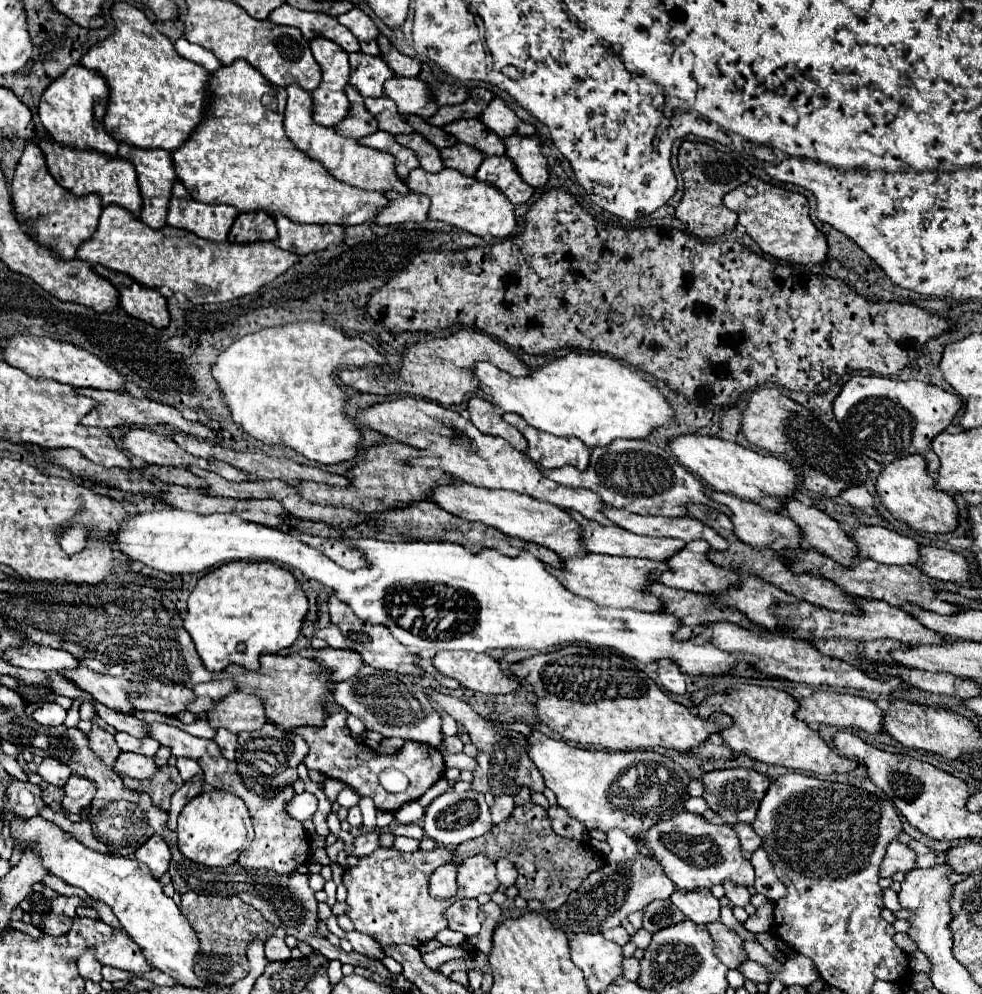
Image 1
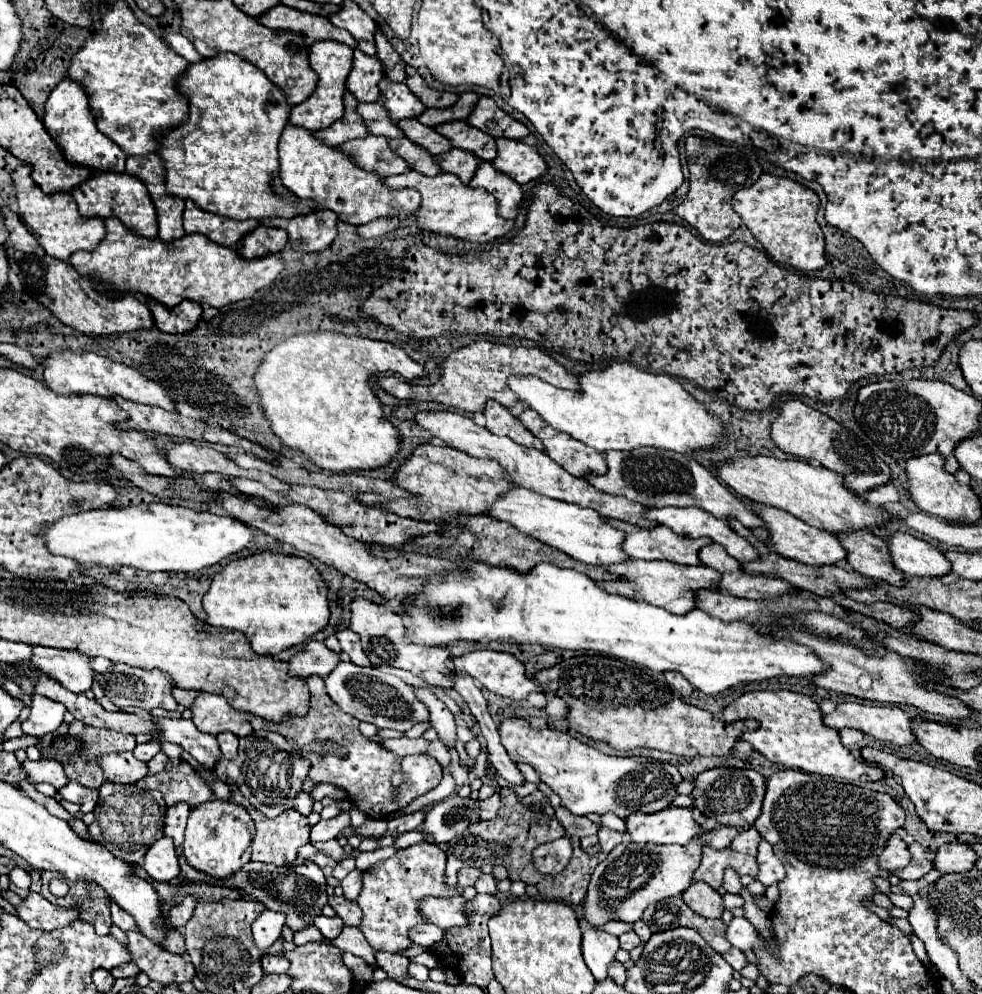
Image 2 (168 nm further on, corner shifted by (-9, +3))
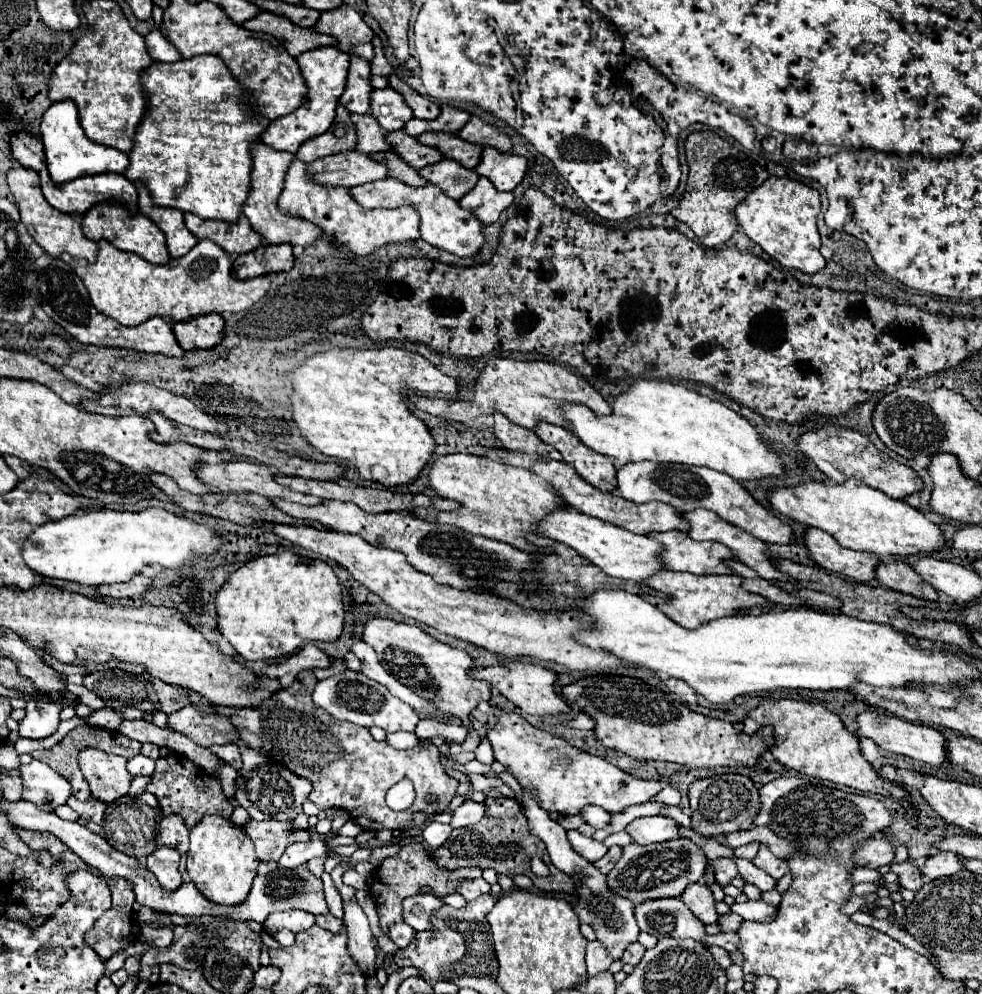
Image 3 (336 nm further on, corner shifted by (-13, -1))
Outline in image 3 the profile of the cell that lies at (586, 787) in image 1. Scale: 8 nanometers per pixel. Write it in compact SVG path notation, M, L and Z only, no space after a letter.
M502 713L486 737L494 749L494 759L506 765L520 785L534 787L544 809L562 815L580 815L588 805L598 805L608 813L622 813L626 807L646 803L664 787L672 785L668 779L634 777L602 757L590 755L548 731L532 727L518 713Z

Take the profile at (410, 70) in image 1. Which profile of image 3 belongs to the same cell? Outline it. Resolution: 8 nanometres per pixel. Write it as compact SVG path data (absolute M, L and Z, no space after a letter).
M374 37L372 45L374 45L374 53L376 53L376 57L370 61L370 65L372 65L372 85L376 89L384 89L384 87L388 87L388 77L394 73L394 67L384 57L380 37Z

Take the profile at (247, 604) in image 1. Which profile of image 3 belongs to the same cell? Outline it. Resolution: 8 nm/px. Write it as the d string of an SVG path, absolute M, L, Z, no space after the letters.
M292 551L256 557L236 569L216 595L216 613L218 631L246 661L284 657L308 641L334 641L340 637L344 625L340 583L332 567L320 559L300 557Z

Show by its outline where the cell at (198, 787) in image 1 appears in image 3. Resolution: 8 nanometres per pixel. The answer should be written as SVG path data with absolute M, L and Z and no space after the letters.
M178 815L162 817L158 831L158 847L172 847L180 855L188 851L188 827L182 817Z

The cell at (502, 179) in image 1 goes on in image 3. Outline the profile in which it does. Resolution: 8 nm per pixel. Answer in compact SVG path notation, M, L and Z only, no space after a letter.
M480 177L476 187L460 199L460 205L464 209L472 211L480 221L484 221L484 225L492 225L498 221L500 213L508 205L512 205L512 201L514 201L514 193L498 191L498 189L494 189L490 179Z

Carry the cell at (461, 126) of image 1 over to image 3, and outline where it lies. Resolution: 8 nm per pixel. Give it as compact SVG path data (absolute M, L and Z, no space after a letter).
M424 133L418 137L420 143L424 145L432 145L436 149L440 149L440 153L446 159L454 159L460 161L464 167L474 169L480 163L482 157L482 147L468 143L464 139L460 139L458 135L448 135L448 133Z

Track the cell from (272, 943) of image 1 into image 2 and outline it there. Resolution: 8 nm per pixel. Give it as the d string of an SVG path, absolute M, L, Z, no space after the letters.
M266 955L266 957L262 957L262 969L264 969L264 973L276 973L276 975L280 975L280 973L286 973L288 971L288 959L286 957L282 957L282 955Z

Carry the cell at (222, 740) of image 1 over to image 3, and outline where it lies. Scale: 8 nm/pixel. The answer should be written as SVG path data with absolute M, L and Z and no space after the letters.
M230 743L230 745L220 745L218 749L212 749L222 761L230 763L234 769L240 769L242 765L242 759L240 759L240 751L238 751L238 745Z

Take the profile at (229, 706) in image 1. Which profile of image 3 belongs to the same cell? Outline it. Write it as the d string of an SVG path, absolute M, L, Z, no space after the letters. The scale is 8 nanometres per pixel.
M186 705L184 709L168 715L168 723L174 731L192 737L192 741L202 747L234 743L240 739L230 717L222 713L202 713L194 705Z

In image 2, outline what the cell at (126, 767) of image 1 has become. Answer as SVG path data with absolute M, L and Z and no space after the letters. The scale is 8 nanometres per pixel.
M124 751L124 753L108 753L108 755L100 755L98 757L98 765L104 773L104 779L110 783L136 783L138 779L142 779L148 773L146 763L138 761L132 753Z

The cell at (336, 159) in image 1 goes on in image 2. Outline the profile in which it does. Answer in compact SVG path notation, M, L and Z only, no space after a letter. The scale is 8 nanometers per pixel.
M286 125L286 129L282 131L282 137L280 137L278 151L280 151L278 159L280 159L282 185L300 199L312 199L312 201L332 209L334 213L338 213L338 221L344 221L350 225L364 225L364 223L370 223L376 219L394 219L400 213L410 217L420 207L420 193L416 189L386 189L382 185L380 175L358 169L350 157L346 157L344 153L340 153L334 147L320 143L316 137L312 137L312 133L308 129L298 129L294 125Z

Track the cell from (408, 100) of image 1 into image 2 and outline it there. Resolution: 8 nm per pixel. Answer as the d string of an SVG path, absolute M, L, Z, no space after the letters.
M384 77L378 83L378 87L380 87L380 101L390 113L394 123L406 117L418 117L426 109L422 101L408 89L406 83L394 83Z

